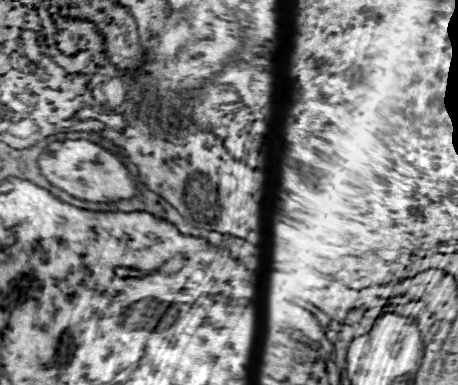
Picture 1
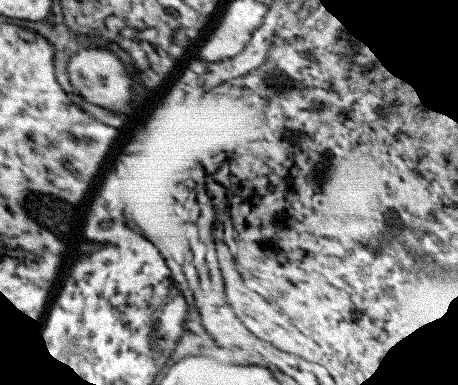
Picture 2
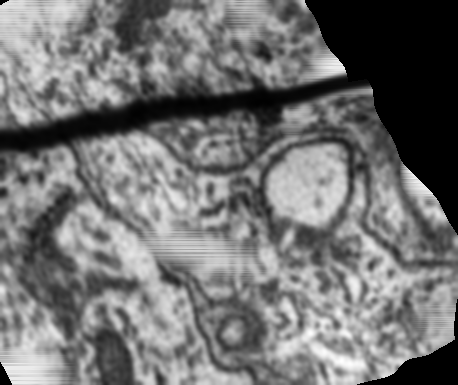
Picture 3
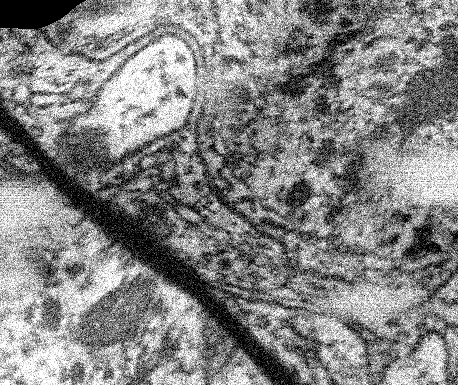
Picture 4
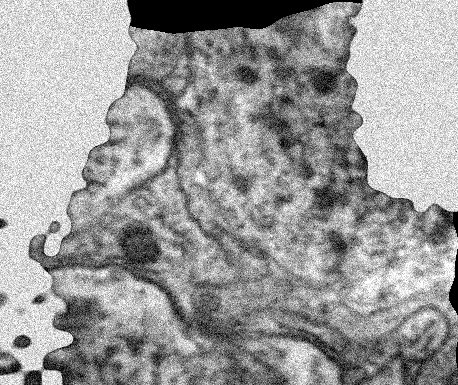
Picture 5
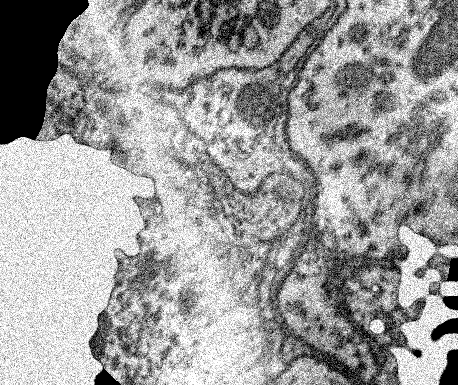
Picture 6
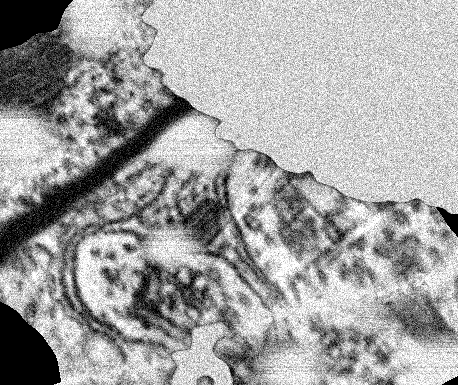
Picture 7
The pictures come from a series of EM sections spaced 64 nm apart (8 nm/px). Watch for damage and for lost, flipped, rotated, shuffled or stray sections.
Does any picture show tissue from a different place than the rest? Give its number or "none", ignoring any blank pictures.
none

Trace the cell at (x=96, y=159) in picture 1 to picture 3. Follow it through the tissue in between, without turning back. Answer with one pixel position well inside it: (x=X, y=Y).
(x=233, y=333)

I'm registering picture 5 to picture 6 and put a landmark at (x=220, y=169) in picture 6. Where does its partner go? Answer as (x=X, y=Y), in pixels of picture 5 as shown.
(x=211, y=240)

